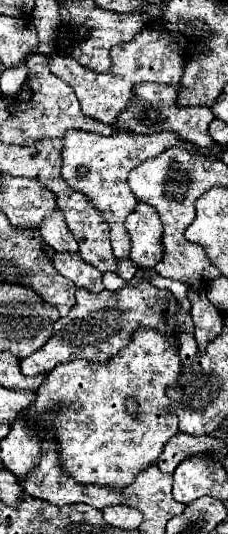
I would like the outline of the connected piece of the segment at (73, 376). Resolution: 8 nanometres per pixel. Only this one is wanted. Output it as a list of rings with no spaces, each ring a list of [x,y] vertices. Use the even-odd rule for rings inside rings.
[[[139,326],[131,342],[107,364],[75,360],[55,366],[37,390],[33,408],[25,414],[43,414],[53,402],[61,402],[63,408],[53,426],[65,472],[83,484],[125,488],[143,468],[157,462],[163,444],[177,434],[177,418],[167,412],[169,398],[165,388],[177,382],[179,372],[181,362],[175,344],[159,330]],[[127,398],[139,402],[139,418],[131,418],[125,410]]]

